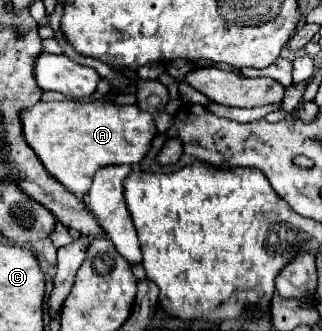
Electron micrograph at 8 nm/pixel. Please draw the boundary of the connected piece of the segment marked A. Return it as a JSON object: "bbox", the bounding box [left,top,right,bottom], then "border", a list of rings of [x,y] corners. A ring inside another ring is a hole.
{"bbox":[21,102,157,196],"border":[[[37,102],[31,110],[21,112],[23,136],[33,148],[45,170],[65,184],[75,196],[85,196],[91,188],[91,176],[105,166],[139,164],[157,136],[153,116],[133,106],[113,106],[97,102]]]}

